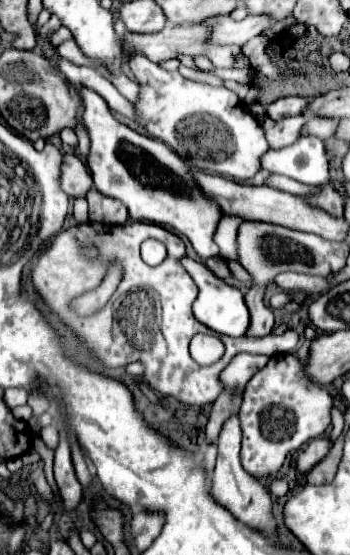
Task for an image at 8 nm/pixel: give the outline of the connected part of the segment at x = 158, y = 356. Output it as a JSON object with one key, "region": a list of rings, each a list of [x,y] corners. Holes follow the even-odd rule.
{"region":[[[127,221],[125,225],[101,225],[101,223],[83,223],[83,225],[75,225],[69,229],[63,229],[61,233],[57,233],[49,247],[45,249],[45,253],[39,257],[35,269],[33,269],[33,287],[35,293],[43,299],[43,303],[63,321],[63,325],[67,325],[79,339],[81,343],[91,351],[91,355],[103,365],[103,367],[125,367],[133,361],[143,363],[145,371],[143,371],[143,379],[149,383],[149,387],[153,387],[155,391],[175,397],[183,403],[189,405],[207,405],[213,403],[219,393],[223,391],[223,385],[219,385],[219,373],[229,365],[229,361],[239,355],[239,353],[251,353],[251,355],[277,355],[281,353],[291,353],[295,351],[297,343],[299,343],[299,333],[289,329],[283,335],[265,335],[265,337],[225,337],[225,355],[209,367],[201,367],[197,365],[191,355],[189,355],[189,341],[193,335],[197,333],[211,333],[213,331],[209,327],[205,327],[203,323],[199,323],[193,313],[191,313],[191,305],[197,299],[197,285],[191,279],[191,275],[183,269],[183,265],[179,263],[179,257],[185,255],[185,243],[171,231],[167,231],[161,225],[155,223],[143,223],[143,221]],[[149,237],[157,237],[161,243],[165,243],[167,247],[167,259],[156,267],[151,267],[147,263],[143,263],[141,255],[139,255],[139,245],[141,241],[149,239]],[[85,247],[97,247],[99,251],[99,259],[91,261],[83,255]],[[107,261],[115,261],[121,265],[123,271],[123,279],[113,295],[113,299],[107,303],[105,309],[101,309],[99,313],[95,313],[93,317],[77,317],[73,315],[73,311],[69,309],[69,303],[75,295],[81,295],[93,287],[97,287],[101,283],[101,279],[107,273]]]}

